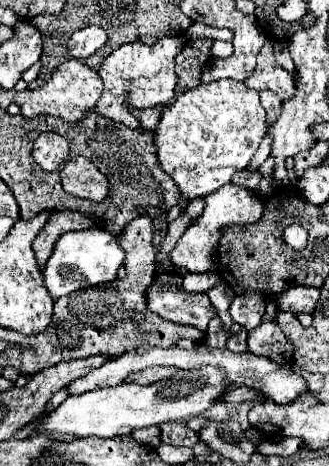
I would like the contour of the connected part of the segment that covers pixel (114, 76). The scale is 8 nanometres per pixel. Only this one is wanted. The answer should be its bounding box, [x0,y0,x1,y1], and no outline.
[97,37,185,127]

